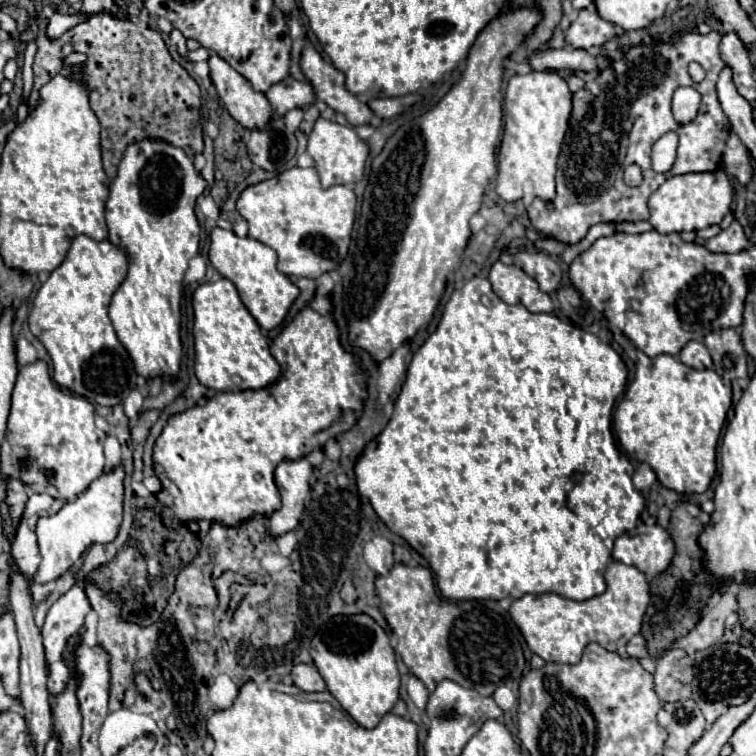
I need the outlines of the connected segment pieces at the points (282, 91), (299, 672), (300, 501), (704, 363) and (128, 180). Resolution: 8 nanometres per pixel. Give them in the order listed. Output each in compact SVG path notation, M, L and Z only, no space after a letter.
M291 76L271 86L271 90L267 90L265 96L271 102L277 116L285 116L293 108L307 108L315 102L313 86L309 82L299 82Z
M299 664L295 670L291 670L293 684L301 688L303 692L323 692L325 690L325 680L317 672L315 666L311 664Z
M283 460L275 470L275 484L281 494L281 508L269 516L269 534L281 536L293 530L305 508L305 500L311 492L313 466L309 460Z
M687 342L687 346L683 346L683 350L679 352L679 360L691 368L697 368L697 370L703 370L703 368L711 368L711 356L709 356L709 350L705 348L705 344L701 342Z
M143 138L131 142L119 162L117 176L109 186L109 198L105 202L105 216L109 228L109 240L117 244L129 260L127 278L113 294L109 306L109 318L117 332L117 338L127 348L135 362L137 374L151 376L175 376L179 372L181 338L179 338L179 302L181 280L187 272L189 260L199 254L199 224L195 218L195 202L207 188L205 178L195 170L193 160L177 146L165 140Z

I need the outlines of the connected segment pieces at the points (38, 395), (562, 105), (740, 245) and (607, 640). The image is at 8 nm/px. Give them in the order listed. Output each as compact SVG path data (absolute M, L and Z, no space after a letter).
M43 360L21 366L11 396L7 442L11 446L13 474L33 492L73 500L103 474L105 432L95 426L95 408L83 396L59 388Z
M529 72L525 76L515 74L505 92L503 102L503 142L497 154L499 162L499 174L497 174L497 186L495 192L505 202L515 202L525 196L537 196L543 200L555 198L555 172L557 172L557 156L561 150L563 136L567 132L567 122L571 114L571 92L567 88L567 82L557 72Z
M733 220L733 224L727 230L721 230L721 234L717 234L715 238L709 238L705 244L707 250L711 252L741 252L745 248L749 248L749 240L743 232L743 226Z
M611 562L611 578L607 578L607 590L603 594L583 602L575 602L553 592L539 596L527 594L511 604L509 614L531 652L541 656L545 662L575 664L581 660L581 652L591 642L615 652L619 646L625 646L635 634L639 634L649 600L651 594L645 574L635 570L635 566Z

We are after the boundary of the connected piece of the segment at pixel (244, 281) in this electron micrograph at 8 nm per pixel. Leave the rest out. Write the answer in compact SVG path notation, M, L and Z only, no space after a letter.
M213 228L209 260L221 276L229 278L235 284L247 310L251 312L251 316L259 322L259 326L263 330L277 328L285 320L289 308L293 306L293 302L299 296L299 288L285 274L281 274L277 270L275 250L271 250L269 246L265 246L253 238L239 238L235 232L229 232L223 228Z

